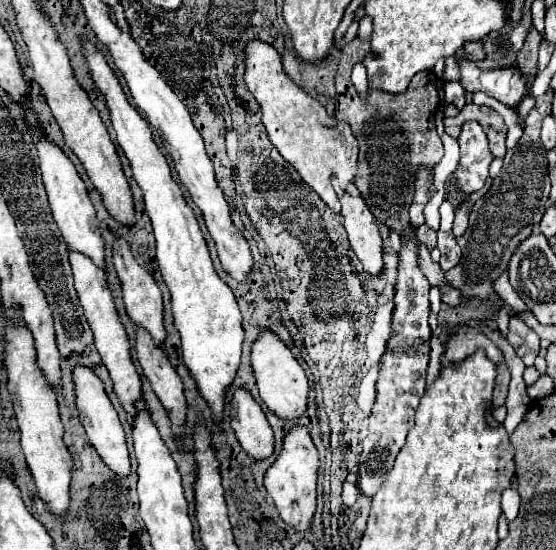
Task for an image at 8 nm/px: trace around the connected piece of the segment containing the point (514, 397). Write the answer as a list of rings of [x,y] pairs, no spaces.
[[[499,339],[497,347],[503,351],[505,363],[511,369],[511,383],[509,383],[509,393],[507,393],[507,401],[505,401],[507,419],[503,421],[505,431],[507,431],[508,435],[511,435],[515,431],[517,423],[525,417],[525,411],[529,409],[531,399],[527,395],[527,385],[523,381],[523,371],[525,371],[523,361],[515,355],[515,349],[507,341]]]

